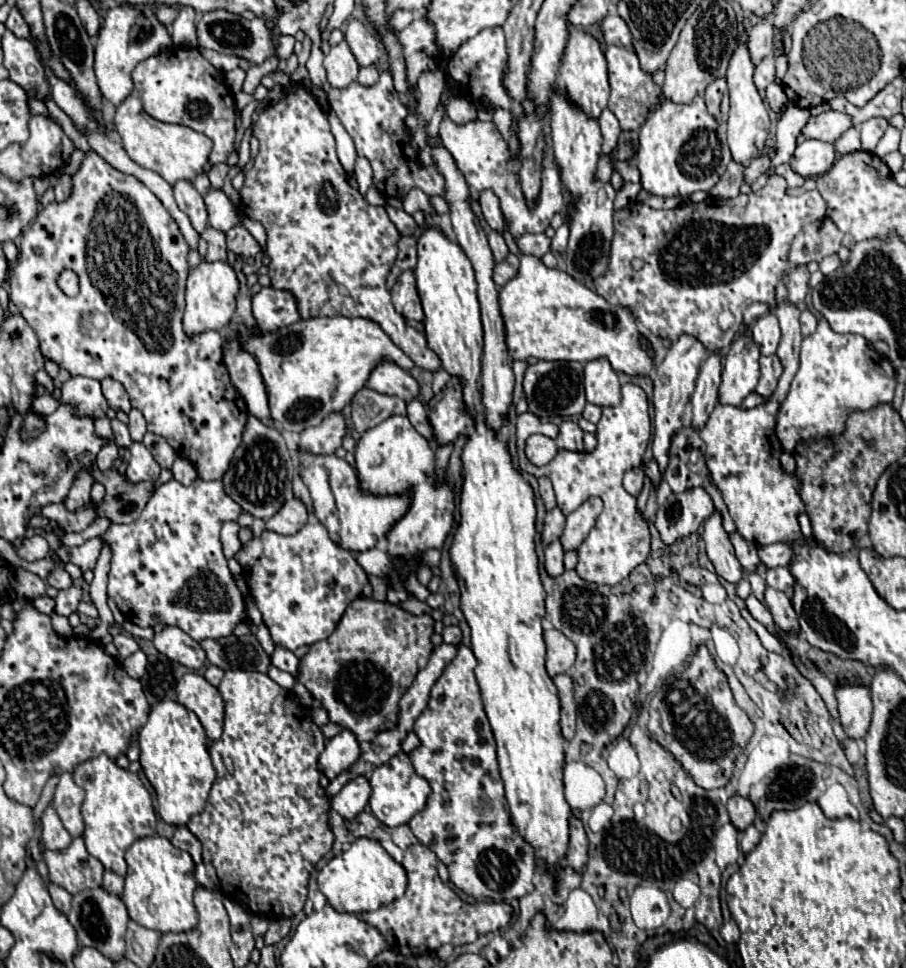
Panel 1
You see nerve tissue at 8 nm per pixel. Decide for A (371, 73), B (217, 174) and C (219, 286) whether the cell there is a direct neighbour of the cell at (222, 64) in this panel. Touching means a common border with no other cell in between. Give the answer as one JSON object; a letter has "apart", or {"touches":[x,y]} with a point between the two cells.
{"A":"apart","B":"apart","C":"apart"}

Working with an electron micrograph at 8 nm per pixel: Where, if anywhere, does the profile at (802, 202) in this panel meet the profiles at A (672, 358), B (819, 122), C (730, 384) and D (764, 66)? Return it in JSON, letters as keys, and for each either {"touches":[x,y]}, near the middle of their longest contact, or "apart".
{"A":{"touches":[694,337]},"B":"apart","C":{"touches":[728,346]},"D":"apart"}

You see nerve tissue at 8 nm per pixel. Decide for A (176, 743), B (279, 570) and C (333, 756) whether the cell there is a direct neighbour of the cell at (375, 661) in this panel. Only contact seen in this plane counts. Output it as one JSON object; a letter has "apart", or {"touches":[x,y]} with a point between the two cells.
{"A":"apart","B":{"touches":[337,623]},"C":{"touches":[353,734]}}

